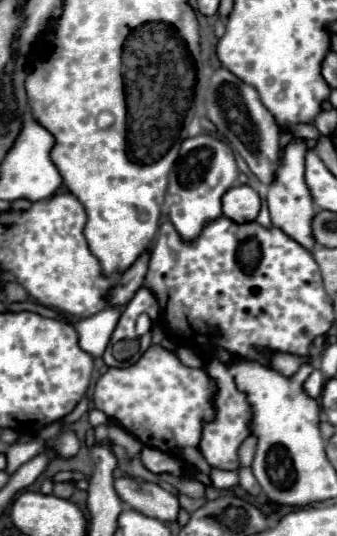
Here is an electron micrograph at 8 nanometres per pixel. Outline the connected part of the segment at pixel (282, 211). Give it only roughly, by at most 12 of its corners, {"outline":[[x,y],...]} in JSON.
{"outline":[[305,142],[285,146],[269,186],[273,226],[313,250],[317,210]]}

